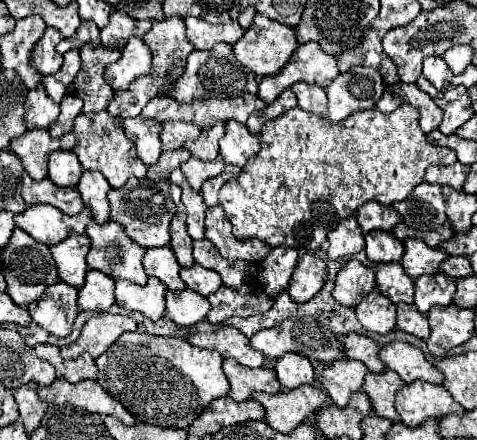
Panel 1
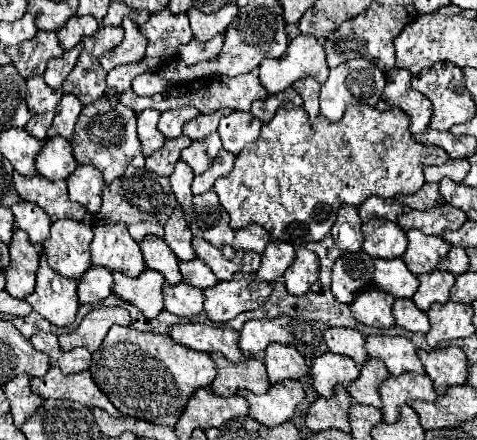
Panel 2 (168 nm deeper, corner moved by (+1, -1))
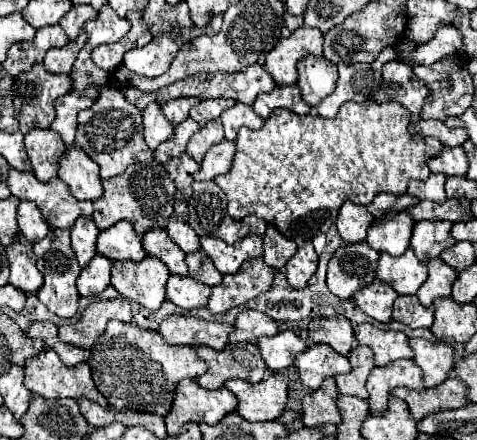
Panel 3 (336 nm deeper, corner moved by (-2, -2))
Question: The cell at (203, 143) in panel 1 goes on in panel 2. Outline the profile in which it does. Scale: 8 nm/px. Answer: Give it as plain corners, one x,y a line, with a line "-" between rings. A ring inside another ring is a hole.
219,109
219,111
215,111
215,113
199,115
199,117
191,119
191,121
187,121
187,125
183,127
183,133
185,133
187,137
191,137
193,141
201,141
205,135
213,133
213,131
217,129
217,125
219,125
219,119
221,119
223,115
229,115
229,113
231,113
229,109

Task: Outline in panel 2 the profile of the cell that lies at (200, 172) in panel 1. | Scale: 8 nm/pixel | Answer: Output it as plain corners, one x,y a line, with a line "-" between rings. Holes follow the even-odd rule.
215,131
211,133
211,137
207,137
207,141
193,141
187,149
183,149
181,161
185,161
195,175
199,175
211,165
219,149
221,149
221,139
219,139
219,133

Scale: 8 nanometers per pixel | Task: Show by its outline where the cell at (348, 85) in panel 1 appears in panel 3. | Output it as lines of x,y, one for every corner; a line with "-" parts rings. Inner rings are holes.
387,46
379,54
376,62
372,62
372,64
338,64
340,78
336,82
336,90
316,108
316,112
324,118
334,118
344,102
358,102
358,104
374,102
374,92
380,88
380,82
382,82
382,67
386,62
396,57
396,46

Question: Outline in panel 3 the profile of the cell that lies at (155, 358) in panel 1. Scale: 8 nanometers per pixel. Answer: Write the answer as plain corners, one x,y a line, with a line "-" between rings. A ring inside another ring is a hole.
120,320
108,322
106,332
94,342
90,352
88,364
92,368
94,384
116,410
128,408
168,416
178,382
184,378
198,378
208,372
206,362
198,358
194,348
170,346
158,332
124,324

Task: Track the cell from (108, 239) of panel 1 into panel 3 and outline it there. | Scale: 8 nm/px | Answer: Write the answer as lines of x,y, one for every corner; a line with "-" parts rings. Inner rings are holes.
118,222
98,236
98,254
110,258
110,260
144,260
146,252
142,248
142,242
138,234
134,234
134,228
128,222

